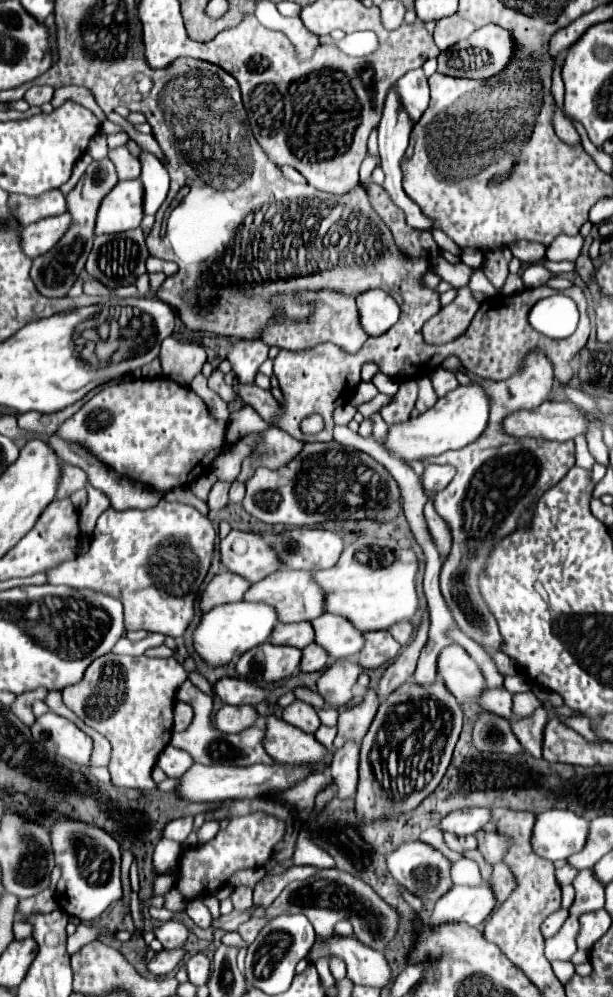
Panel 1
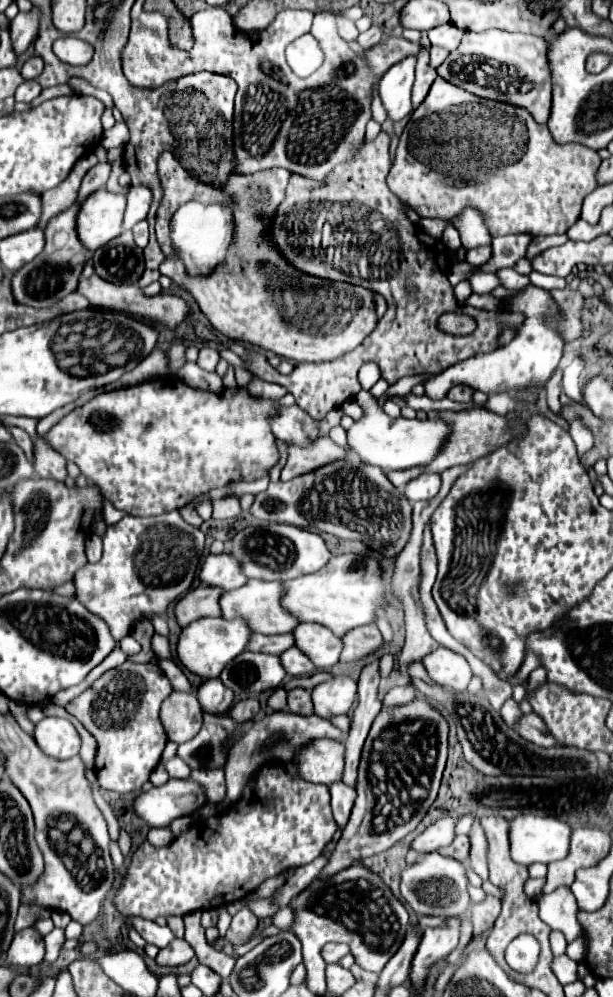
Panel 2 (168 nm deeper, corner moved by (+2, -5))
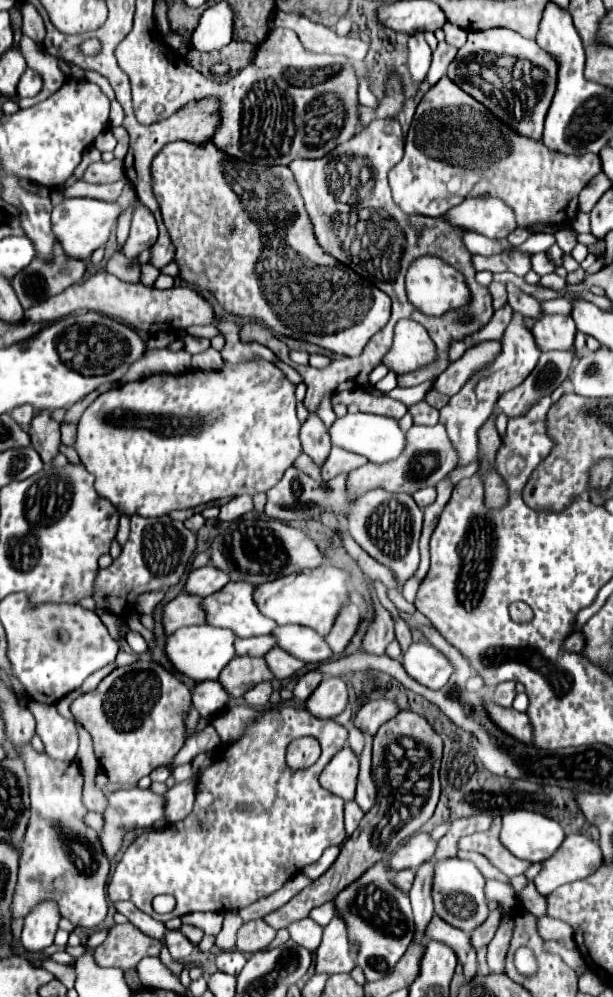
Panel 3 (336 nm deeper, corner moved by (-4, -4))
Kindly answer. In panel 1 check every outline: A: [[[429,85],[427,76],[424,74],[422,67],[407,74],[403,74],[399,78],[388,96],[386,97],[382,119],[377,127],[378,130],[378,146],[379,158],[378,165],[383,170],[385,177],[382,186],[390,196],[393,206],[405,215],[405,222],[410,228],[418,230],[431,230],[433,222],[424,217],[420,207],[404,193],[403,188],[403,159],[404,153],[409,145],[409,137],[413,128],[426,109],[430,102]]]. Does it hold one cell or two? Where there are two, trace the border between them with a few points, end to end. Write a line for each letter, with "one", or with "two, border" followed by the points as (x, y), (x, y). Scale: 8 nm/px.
A: two, border (395, 87), (400, 106), (413, 124)

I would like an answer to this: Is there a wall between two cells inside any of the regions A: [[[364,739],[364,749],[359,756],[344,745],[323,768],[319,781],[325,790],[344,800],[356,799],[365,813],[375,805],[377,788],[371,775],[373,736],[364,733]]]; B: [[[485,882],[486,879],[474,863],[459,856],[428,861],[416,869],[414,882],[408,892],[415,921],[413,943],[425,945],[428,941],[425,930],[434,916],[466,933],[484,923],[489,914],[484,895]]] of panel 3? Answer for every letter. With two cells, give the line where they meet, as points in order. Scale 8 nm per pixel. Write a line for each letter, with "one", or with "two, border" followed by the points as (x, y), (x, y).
A: two, border (358, 756), (358, 773), (354, 790), (355, 798)
B: two, border (434, 860), (430, 894), (435, 915)

